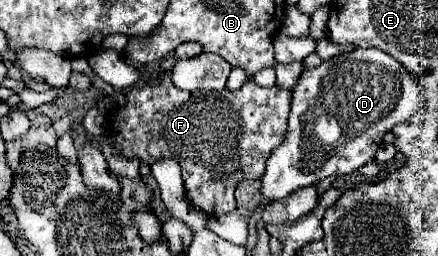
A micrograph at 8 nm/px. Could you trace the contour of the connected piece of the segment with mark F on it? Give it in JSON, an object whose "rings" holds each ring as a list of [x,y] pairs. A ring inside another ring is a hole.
{"rings":[[[292,62],[292,64],[276,64],[276,86],[272,88],[260,88],[254,80],[246,80],[244,86],[232,94],[228,90],[220,92],[184,92],[174,88],[170,82],[170,74],[162,72],[158,84],[146,84],[146,86],[134,86],[128,96],[126,96],[126,106],[114,110],[114,114],[108,120],[108,128],[112,132],[112,126],[118,134],[116,138],[116,148],[122,150],[128,158],[138,156],[142,162],[154,164],[162,158],[174,158],[182,166],[182,178],[184,178],[184,188],[188,200],[208,212],[210,216],[222,216],[228,214],[236,208],[234,200],[234,188],[238,186],[240,180],[244,178],[262,178],[264,166],[268,156],[272,154],[274,148],[278,148],[284,140],[284,132],[288,126],[288,112],[290,112],[290,100],[292,100],[292,88],[296,86],[296,80],[300,78],[300,72],[304,70],[302,62]],[[214,174],[230,174],[228,180],[224,176],[218,176],[220,180],[214,180]]]}

